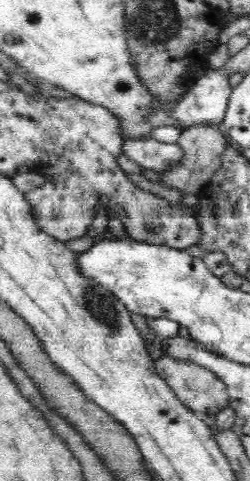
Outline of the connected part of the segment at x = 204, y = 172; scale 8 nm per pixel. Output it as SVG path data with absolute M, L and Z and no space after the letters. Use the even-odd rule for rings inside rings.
M197 124L182 131L177 144L183 148L180 160L171 168L167 168L167 173L163 173L163 185L169 185L173 189L185 191L185 193L196 193L207 185L207 180L211 179L213 172L219 168L220 155L229 145L226 134L221 125Z

